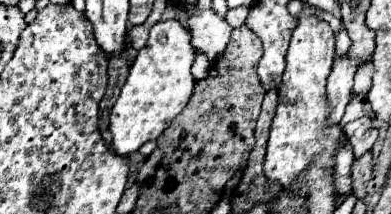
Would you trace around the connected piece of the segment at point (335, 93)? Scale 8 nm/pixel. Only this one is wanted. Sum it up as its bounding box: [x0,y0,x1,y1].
[330,55,360,123]

